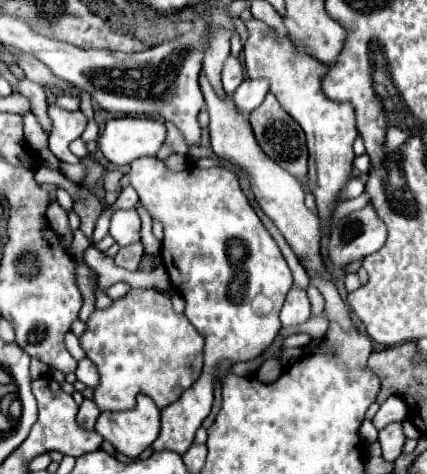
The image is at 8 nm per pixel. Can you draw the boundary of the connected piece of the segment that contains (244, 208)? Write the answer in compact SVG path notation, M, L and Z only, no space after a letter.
M150 157L150 159L136 159L134 163L130 163L128 171L130 171L128 173L130 183L140 195L140 203L150 213L150 217L162 223L164 227L164 243L160 253L162 253L162 261L170 275L174 291L180 293L186 301L184 315L206 339L204 371L200 379L194 383L194 387L190 387L188 391L180 395L178 403L172 403L170 407L162 409L162 431L152 445L154 451L168 449L168 451L176 451L184 455L194 441L196 429L202 425L202 421L210 413L212 399L214 399L212 393L214 393L214 381L216 381L216 367L226 359L238 363L238 361L250 361L258 357L270 347L270 343L278 335L280 331L278 313L284 305L286 293L292 287L292 273L278 245L260 223L252 205L248 203L244 191L238 185L236 175L230 173L228 169L186 167L180 173L170 173L164 161Z

